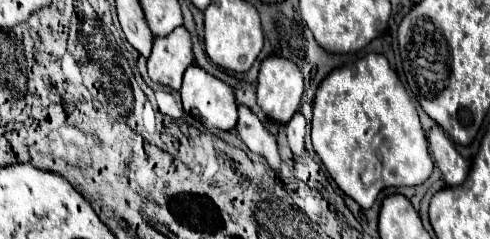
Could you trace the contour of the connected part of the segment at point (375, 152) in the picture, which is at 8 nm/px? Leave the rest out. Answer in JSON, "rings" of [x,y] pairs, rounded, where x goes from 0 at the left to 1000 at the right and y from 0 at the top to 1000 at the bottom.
{"rings":[[[747,226],[714,276],[678,293],[649,360],[637,494],[637,611],[686,770],[722,828],[739,870],[767,845],[776,795],[792,778],[853,778],[878,745],[886,678],[873,644],[869,561],[857,527],[853,469],[820,360],[812,310],[796,285],[788,234]]]}

